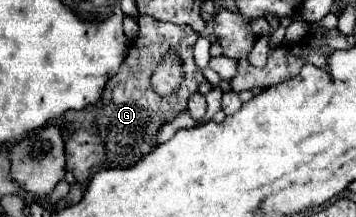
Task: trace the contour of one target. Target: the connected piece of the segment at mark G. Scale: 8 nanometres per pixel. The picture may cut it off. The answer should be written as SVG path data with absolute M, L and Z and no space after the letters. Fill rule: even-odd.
M139 17L139 35L129 45L127 57L121 63L117 75L113 75L101 95L101 105L91 105L81 111L67 113L65 125L71 129L67 143L67 171L73 173L79 187L85 191L91 177L101 169L125 169L133 167L139 159L151 153L157 145L157 135L163 125L163 117L175 115L187 107L189 95L197 93L199 85L207 79L193 61L193 45L199 39L199 33L189 29L189 25L161 23L153 17ZM169 47L175 47L185 69L185 79L181 87L171 97L157 97L151 91L149 77L157 61L167 53Z

